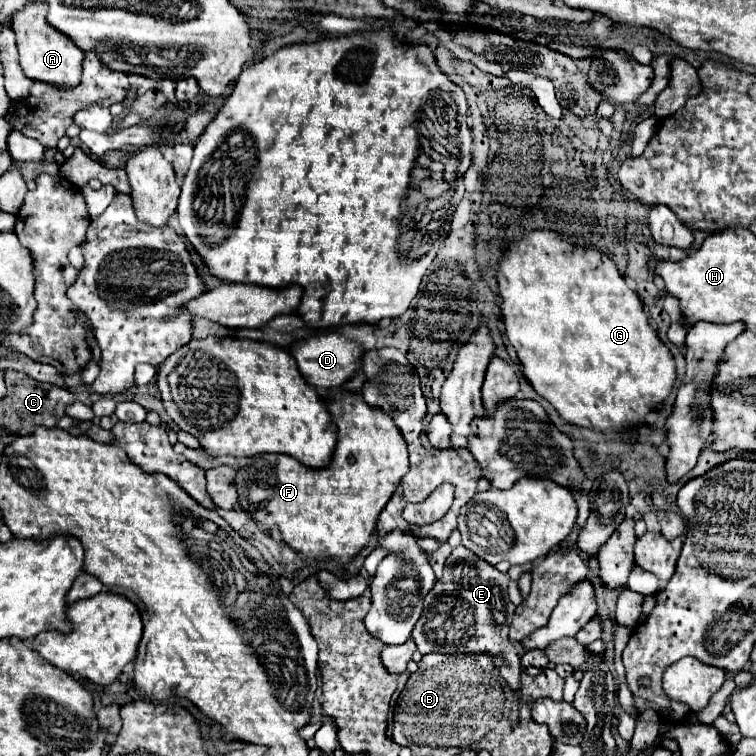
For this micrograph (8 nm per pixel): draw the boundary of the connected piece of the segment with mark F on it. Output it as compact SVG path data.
M343 392L339 398L323 398L323 402L337 426L337 446L327 468L313 470L289 454L257 454L247 458L245 466L237 470L235 484L239 490L241 506L253 514L265 532L277 526L281 540L285 540L305 558L327 556L339 564L347 564L363 546L367 546L379 512L399 486L403 474L407 474L407 444L395 422L379 406L369 406L359 392Z

